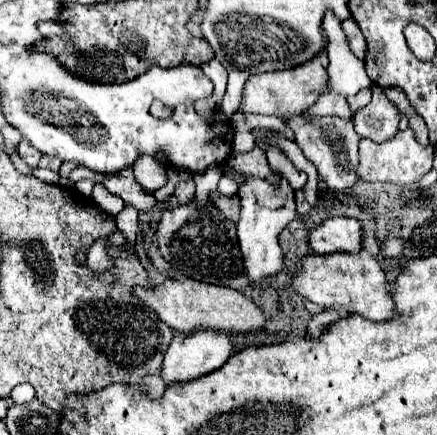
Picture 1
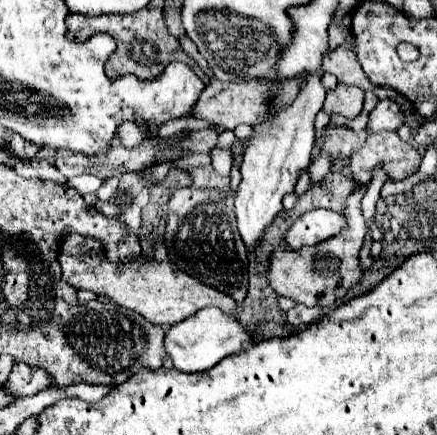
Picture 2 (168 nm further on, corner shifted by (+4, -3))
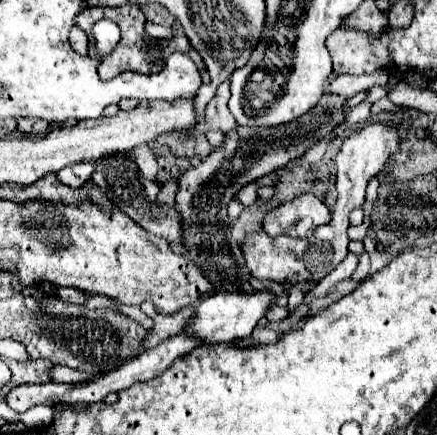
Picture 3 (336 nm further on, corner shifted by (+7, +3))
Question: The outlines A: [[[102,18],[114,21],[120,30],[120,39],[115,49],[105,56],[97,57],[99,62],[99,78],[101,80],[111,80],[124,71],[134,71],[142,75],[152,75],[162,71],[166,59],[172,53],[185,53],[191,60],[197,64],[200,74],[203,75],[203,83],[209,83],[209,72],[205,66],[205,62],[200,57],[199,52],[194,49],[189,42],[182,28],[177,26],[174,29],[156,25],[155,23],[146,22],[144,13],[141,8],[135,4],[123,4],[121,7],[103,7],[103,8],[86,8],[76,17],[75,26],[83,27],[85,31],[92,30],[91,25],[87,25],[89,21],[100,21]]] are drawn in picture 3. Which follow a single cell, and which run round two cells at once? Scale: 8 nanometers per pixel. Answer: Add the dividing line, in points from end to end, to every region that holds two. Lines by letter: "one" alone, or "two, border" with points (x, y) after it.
A: two, border (145, 21), (143, 28), (152, 37), (167, 38), (171, 35), (173, 29)

